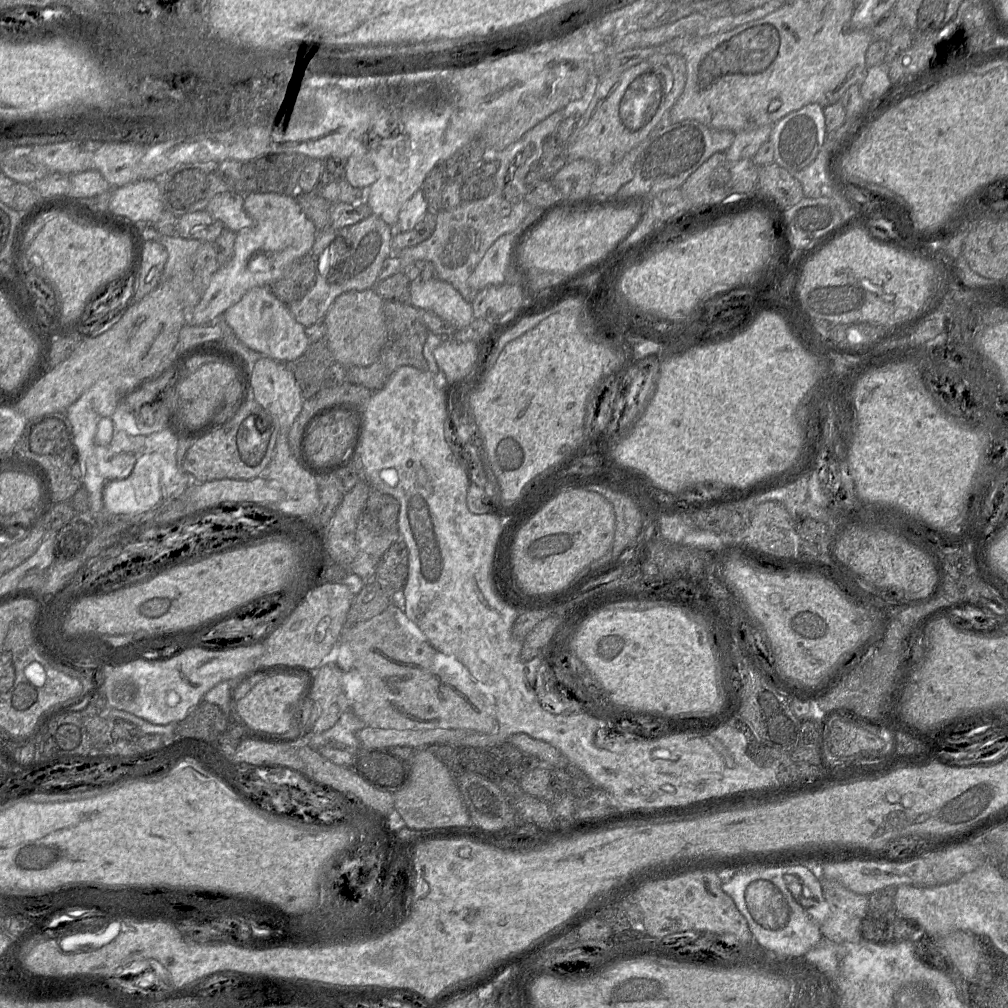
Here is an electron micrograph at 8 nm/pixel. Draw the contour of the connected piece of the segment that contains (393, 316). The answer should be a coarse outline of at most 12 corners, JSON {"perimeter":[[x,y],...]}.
{"perimeter":[[384,301],[386,341],[346,381],[381,390],[402,366],[428,371],[430,331],[409,302]]}

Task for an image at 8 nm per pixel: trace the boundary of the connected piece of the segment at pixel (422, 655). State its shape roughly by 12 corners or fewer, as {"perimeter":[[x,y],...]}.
{"perimeter":[[404,614],[321,662],[371,728],[496,733],[490,688]]}

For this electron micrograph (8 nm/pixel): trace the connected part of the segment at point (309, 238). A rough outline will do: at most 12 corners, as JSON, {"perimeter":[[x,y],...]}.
{"perimeter":[[248,193],[236,233],[186,325],[217,322],[311,252],[318,230],[294,195]]}

